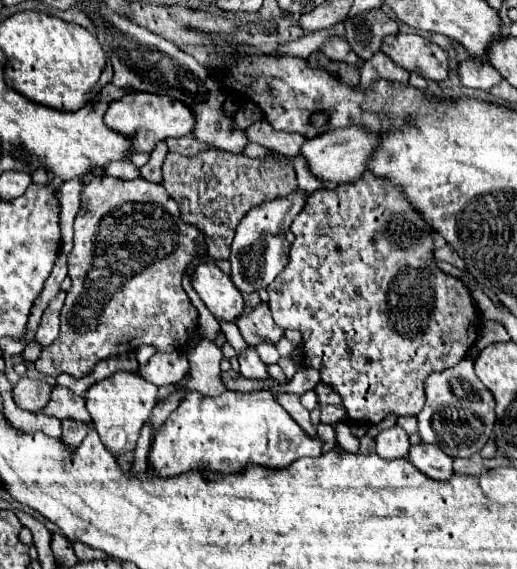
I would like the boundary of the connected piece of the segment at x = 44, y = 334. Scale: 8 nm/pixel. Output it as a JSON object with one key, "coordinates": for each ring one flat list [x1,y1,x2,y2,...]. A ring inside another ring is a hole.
{"coordinates":[[60,291,46,307,44,315,42,315,42,321,40,321,40,327,36,331,36,341,46,347,50,345,56,337,58,337,58,331,60,331,60,311,62,311,62,305,64,305,64,299,66,299,66,293]]}

